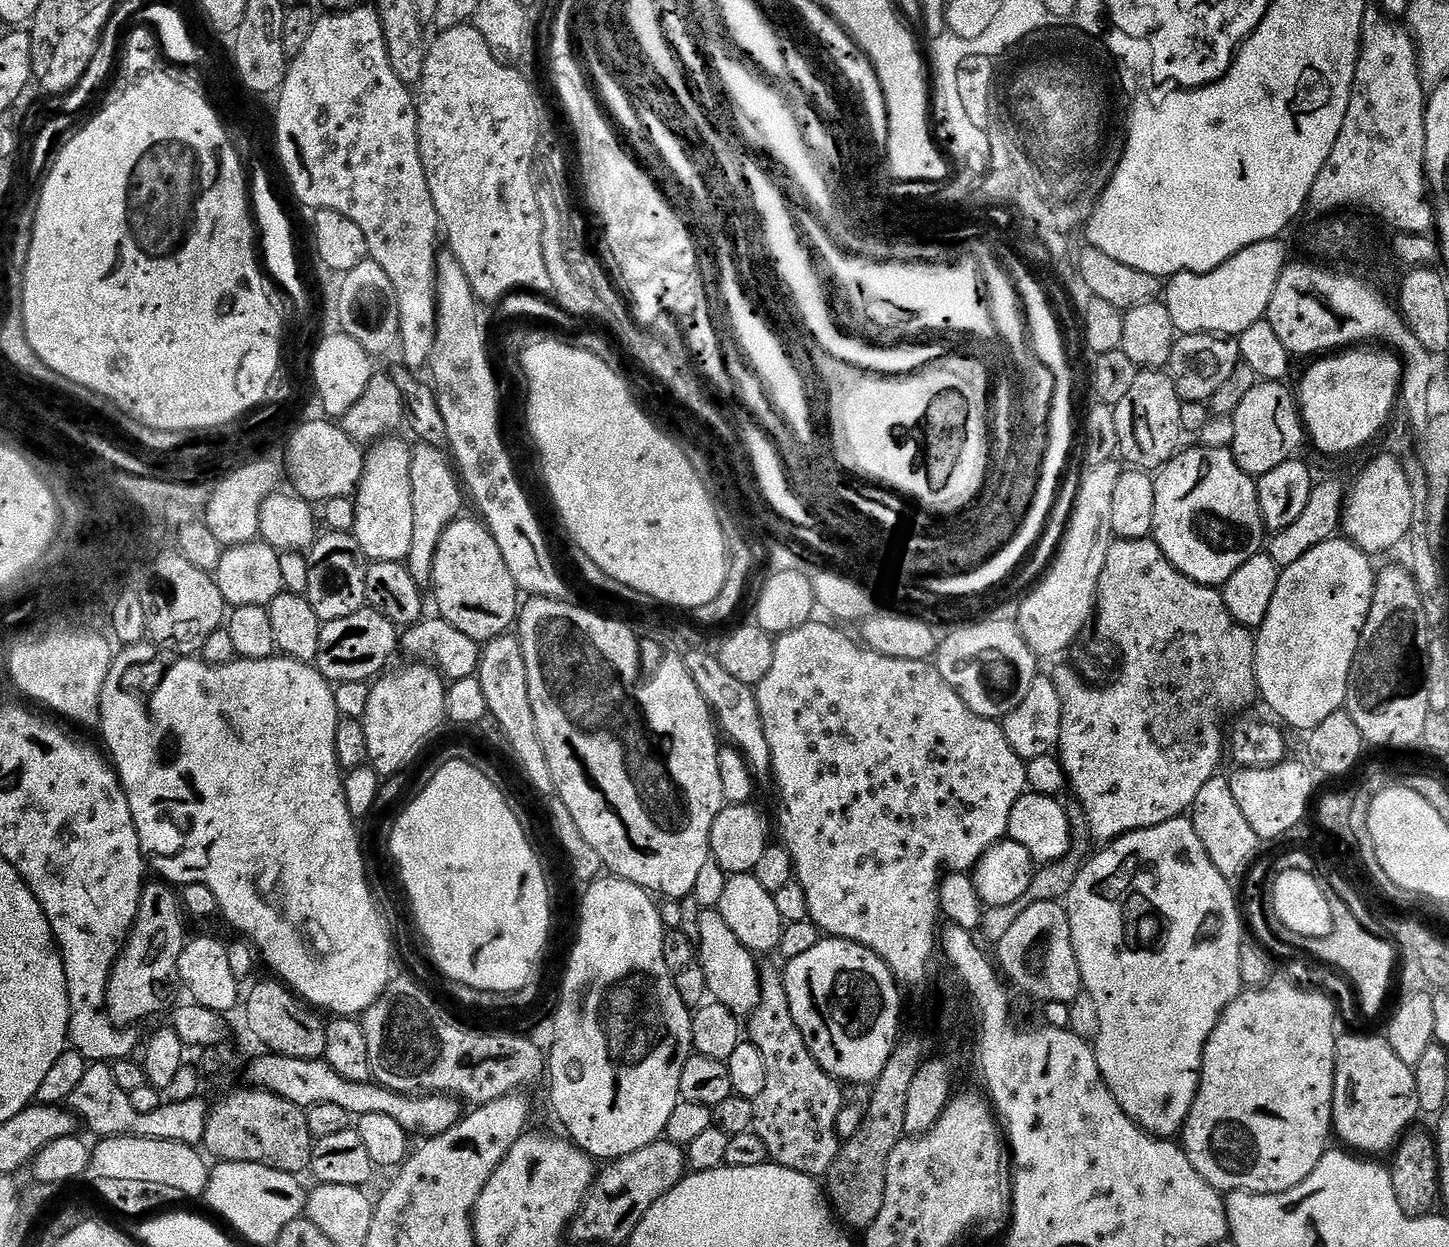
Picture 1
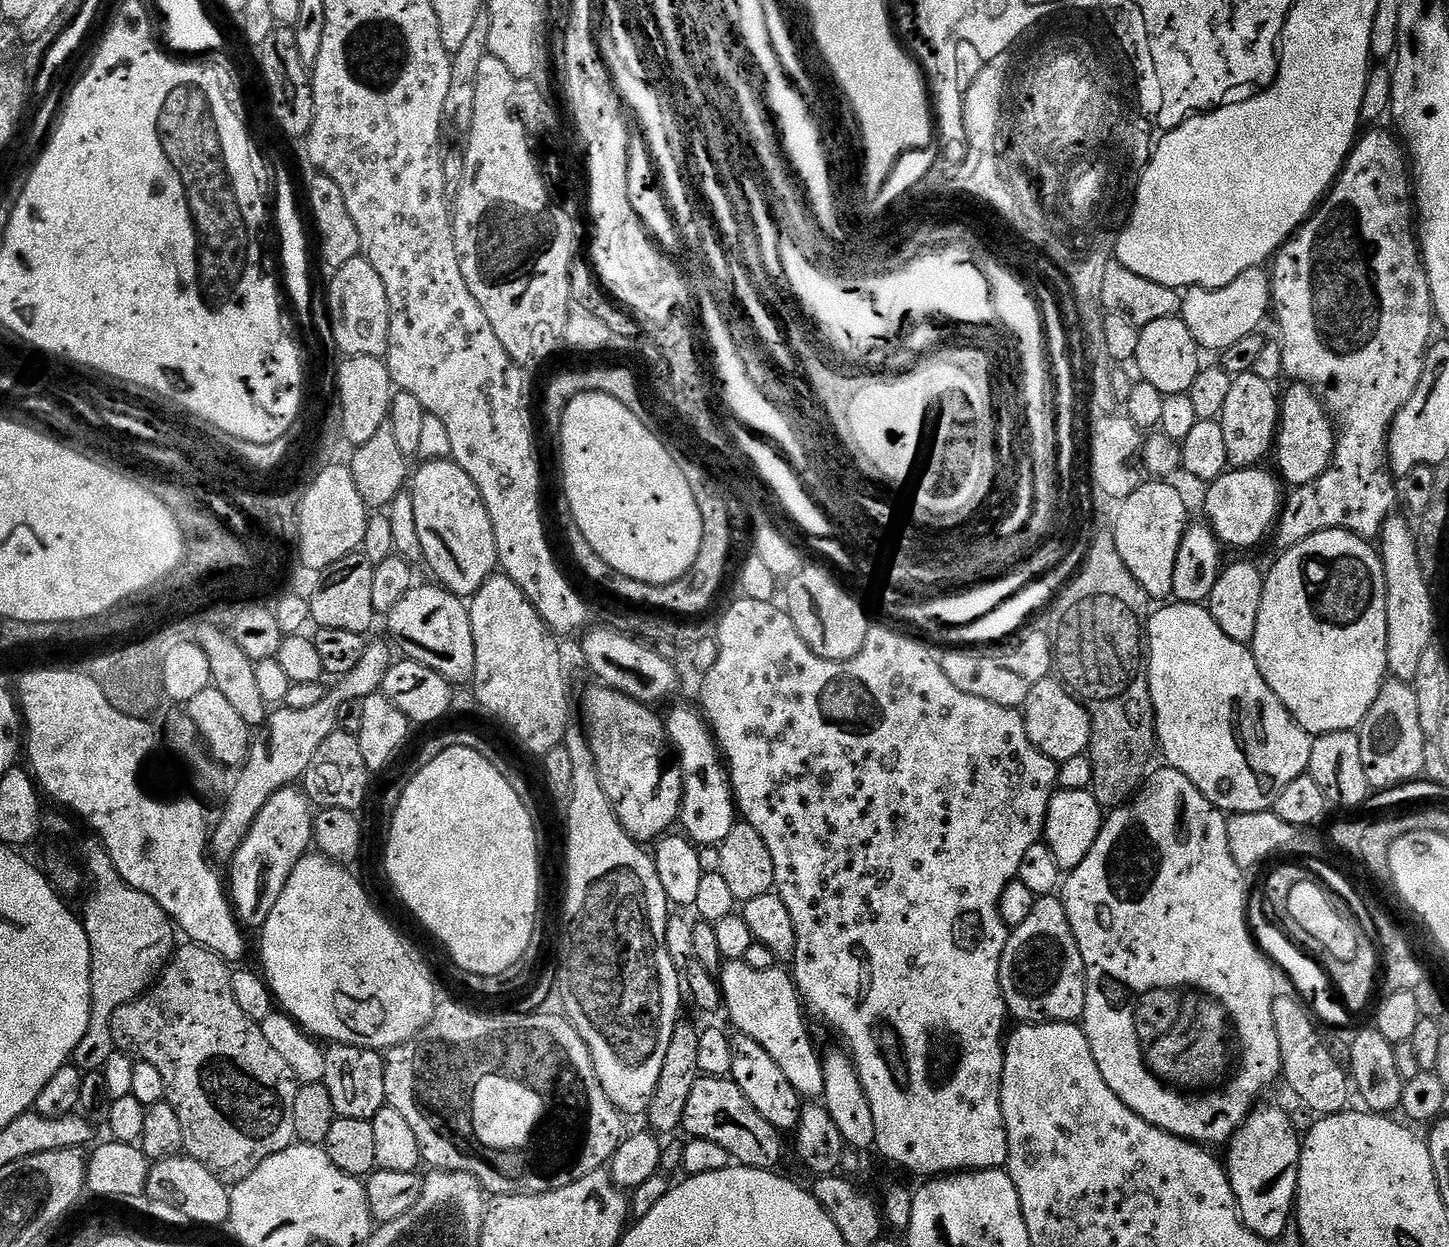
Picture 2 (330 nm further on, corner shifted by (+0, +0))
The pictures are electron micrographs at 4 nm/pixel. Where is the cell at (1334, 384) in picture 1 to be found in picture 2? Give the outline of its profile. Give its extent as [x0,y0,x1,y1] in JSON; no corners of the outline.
[1274,382,1337,486]

